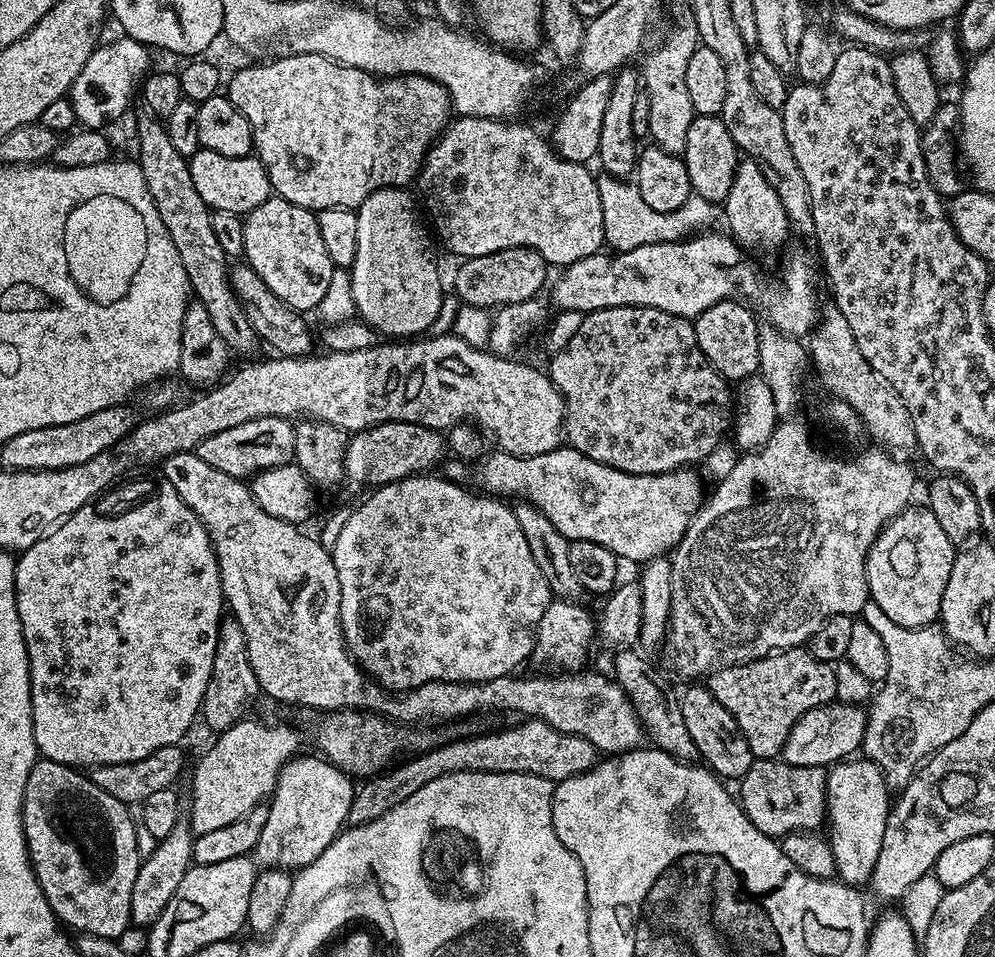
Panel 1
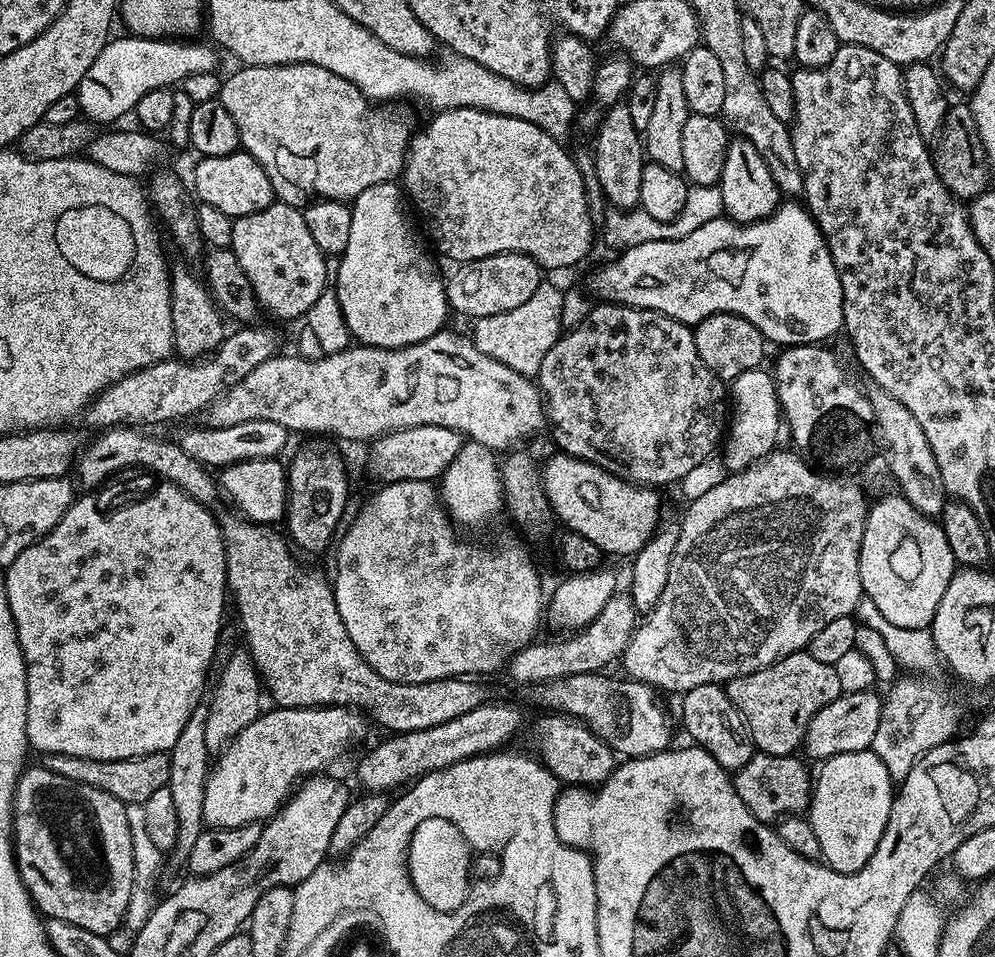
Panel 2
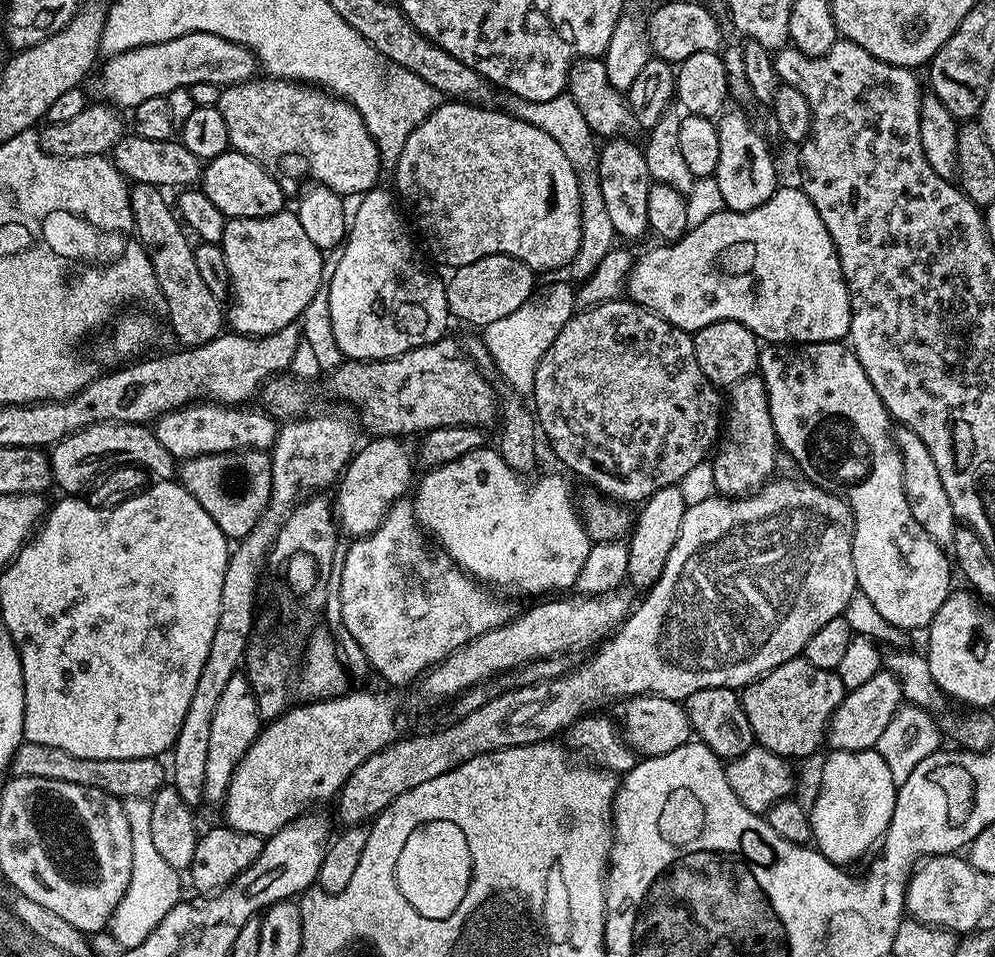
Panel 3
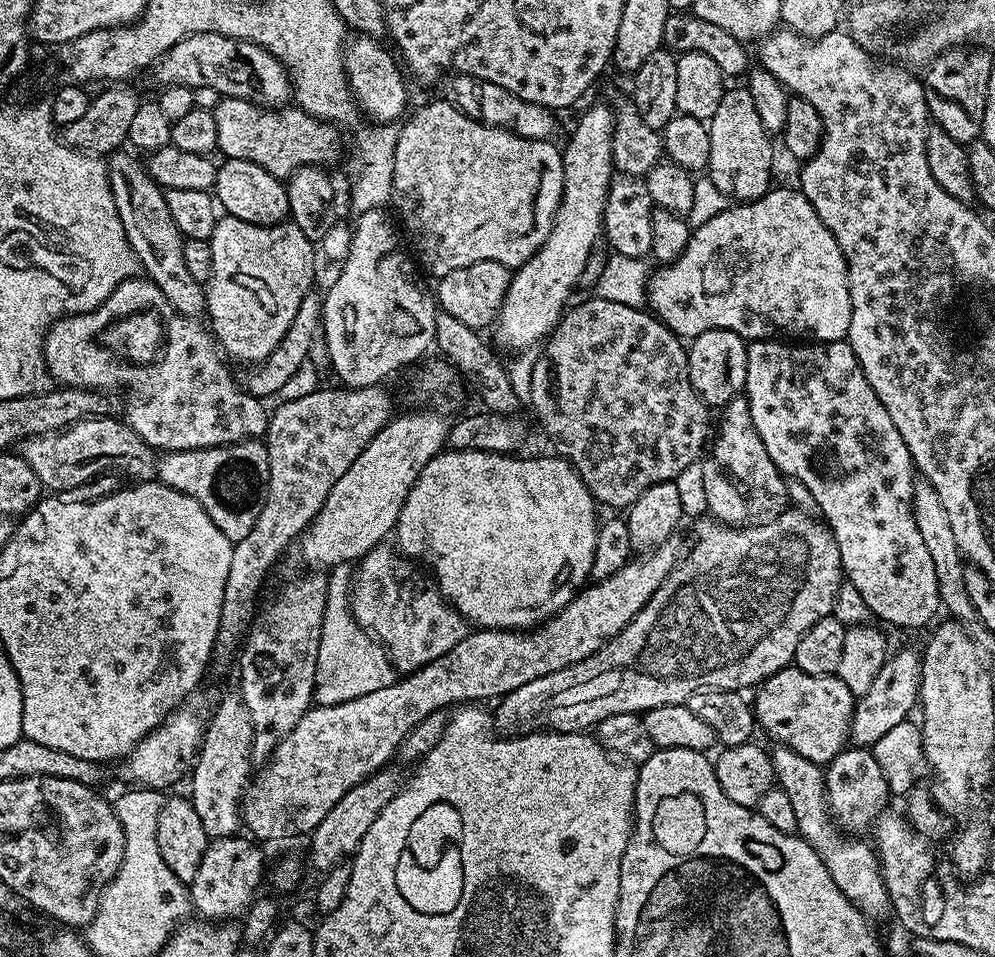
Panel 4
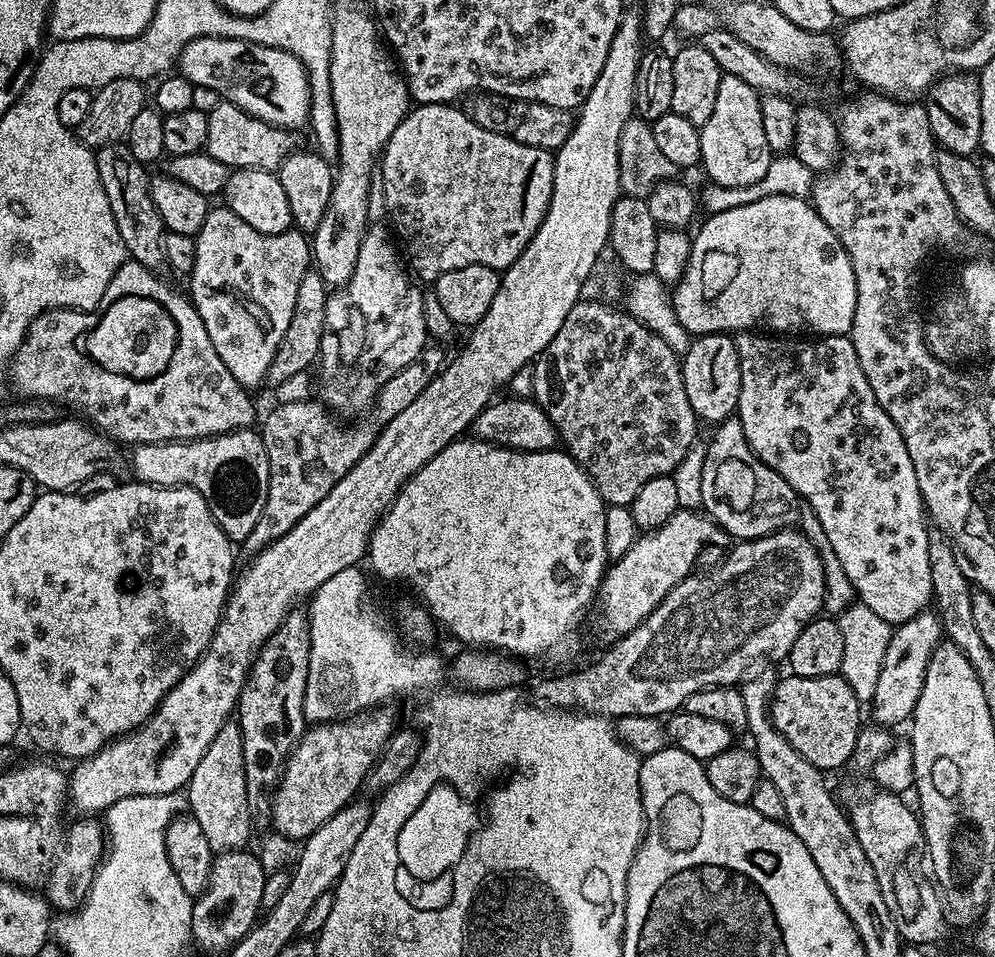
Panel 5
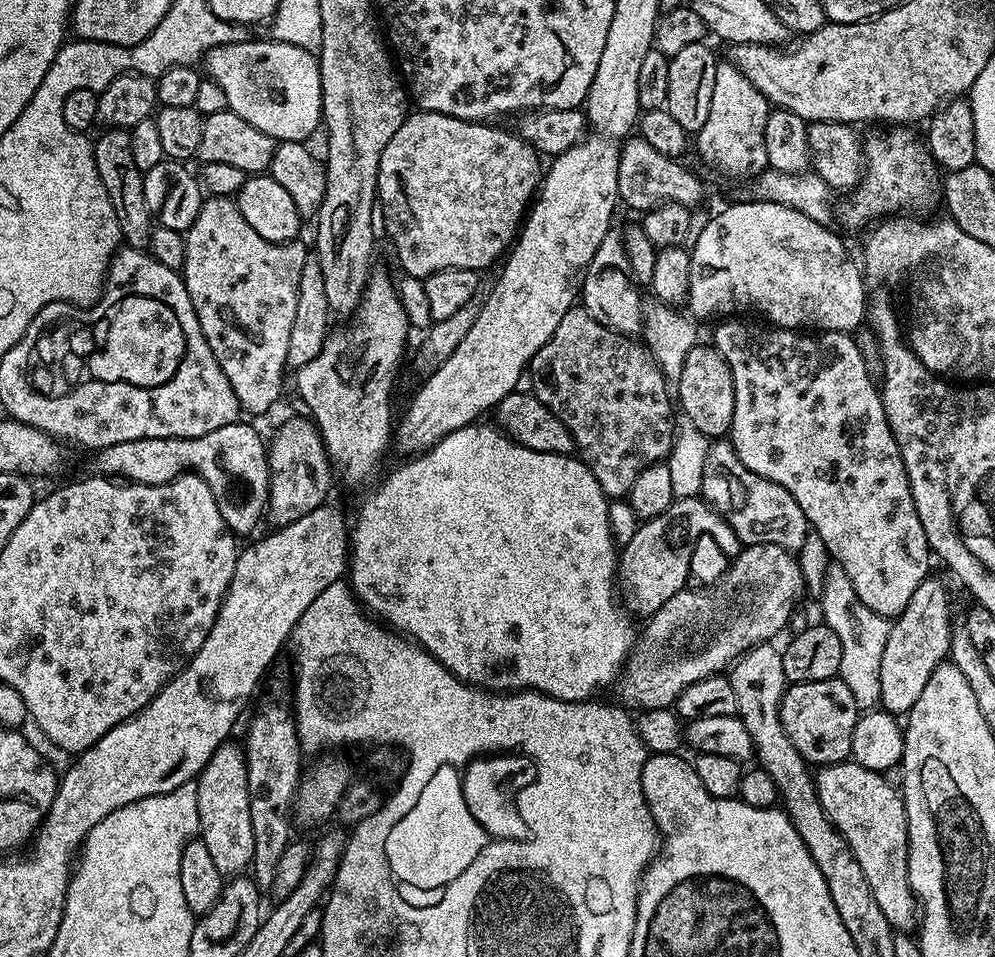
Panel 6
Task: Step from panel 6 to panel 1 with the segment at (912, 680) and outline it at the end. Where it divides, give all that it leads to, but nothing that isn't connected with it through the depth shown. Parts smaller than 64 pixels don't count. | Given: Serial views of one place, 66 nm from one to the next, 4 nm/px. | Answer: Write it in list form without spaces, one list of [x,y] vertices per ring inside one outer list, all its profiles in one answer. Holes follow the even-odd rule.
[[[833,702],[814,710],[806,710],[806,714],[794,722],[788,740],[784,743],[783,763],[824,768],[855,757],[864,743],[867,722],[868,712],[858,704]]]

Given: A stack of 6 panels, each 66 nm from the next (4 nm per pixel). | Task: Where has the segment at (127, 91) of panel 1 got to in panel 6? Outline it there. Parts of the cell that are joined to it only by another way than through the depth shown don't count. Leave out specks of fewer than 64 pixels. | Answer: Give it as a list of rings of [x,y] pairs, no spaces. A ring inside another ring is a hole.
[[[245,38],[236,44],[211,48],[204,55],[202,68],[207,79],[222,86],[229,112],[246,118],[250,126],[262,130],[262,134],[277,142],[307,141],[307,136],[314,135],[316,127],[321,127],[324,107],[320,65],[317,57],[304,48],[271,38]]]

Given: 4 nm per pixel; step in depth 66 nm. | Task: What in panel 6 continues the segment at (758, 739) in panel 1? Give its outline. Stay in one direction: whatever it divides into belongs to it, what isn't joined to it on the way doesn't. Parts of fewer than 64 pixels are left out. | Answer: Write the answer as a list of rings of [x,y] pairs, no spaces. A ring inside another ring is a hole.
[[[840,679],[789,684],[784,689],[780,717],[790,742],[809,765],[843,764],[851,757],[858,709],[854,694]]]

